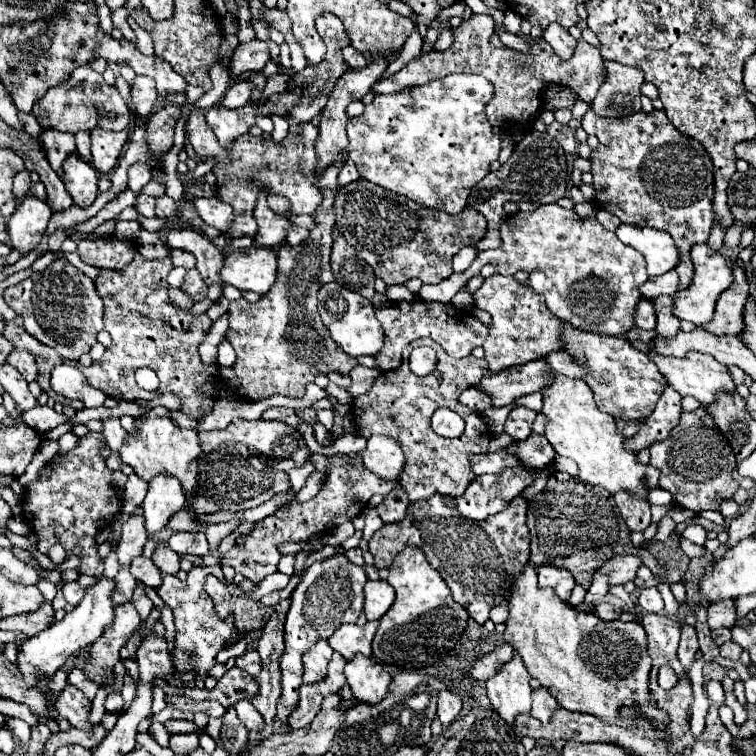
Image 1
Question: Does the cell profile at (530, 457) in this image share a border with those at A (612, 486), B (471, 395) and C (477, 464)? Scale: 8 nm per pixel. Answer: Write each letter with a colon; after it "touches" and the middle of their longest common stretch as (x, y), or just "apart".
A: touches (550, 443)
B: apart
C: touches (514, 456)

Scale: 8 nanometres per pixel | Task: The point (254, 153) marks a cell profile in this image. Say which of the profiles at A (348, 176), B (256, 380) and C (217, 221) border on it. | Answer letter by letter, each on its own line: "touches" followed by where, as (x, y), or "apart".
A: touches (338, 173)
B: touches (321, 196)
C: touches (232, 210)

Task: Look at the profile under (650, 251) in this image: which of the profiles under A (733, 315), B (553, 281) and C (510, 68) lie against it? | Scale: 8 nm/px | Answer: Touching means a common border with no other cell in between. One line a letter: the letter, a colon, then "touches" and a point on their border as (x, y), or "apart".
A: apart
B: touches (635, 249)
C: apart

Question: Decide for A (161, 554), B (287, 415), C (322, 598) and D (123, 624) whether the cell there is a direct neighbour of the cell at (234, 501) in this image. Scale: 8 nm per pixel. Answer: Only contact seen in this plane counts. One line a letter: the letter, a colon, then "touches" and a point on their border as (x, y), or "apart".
A: apart
B: touches (279, 420)
C: apart
D: apart

